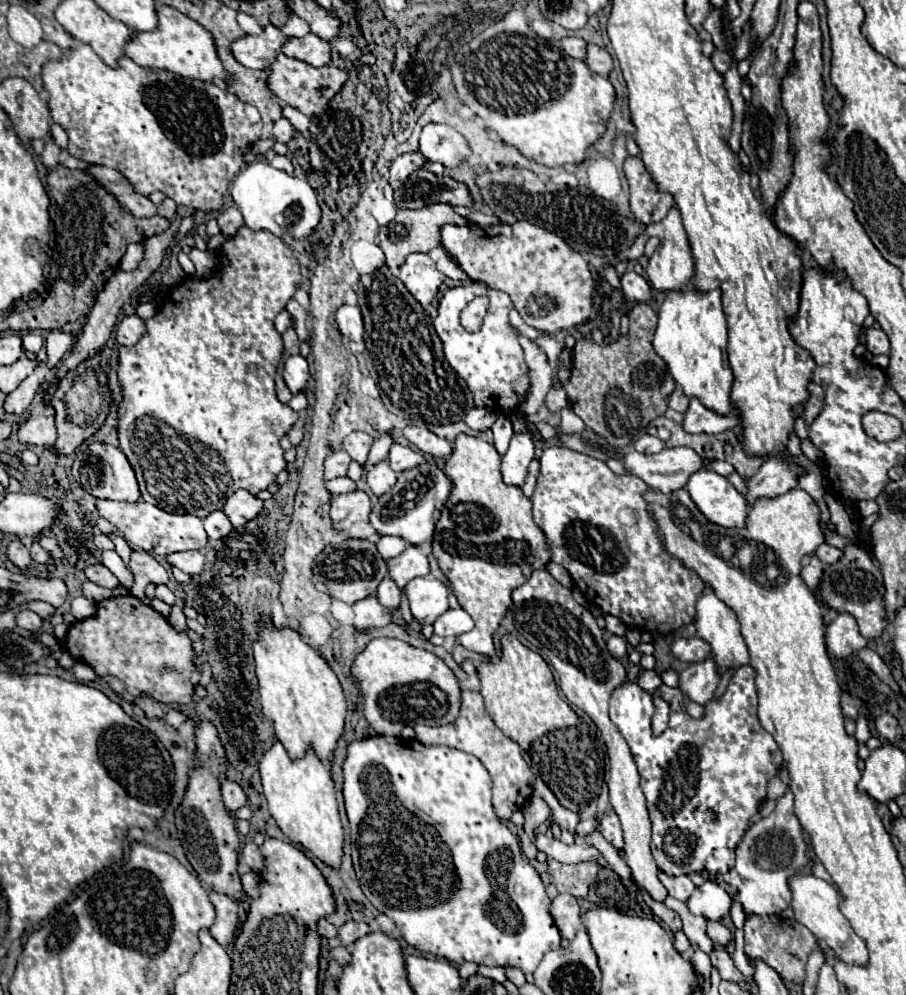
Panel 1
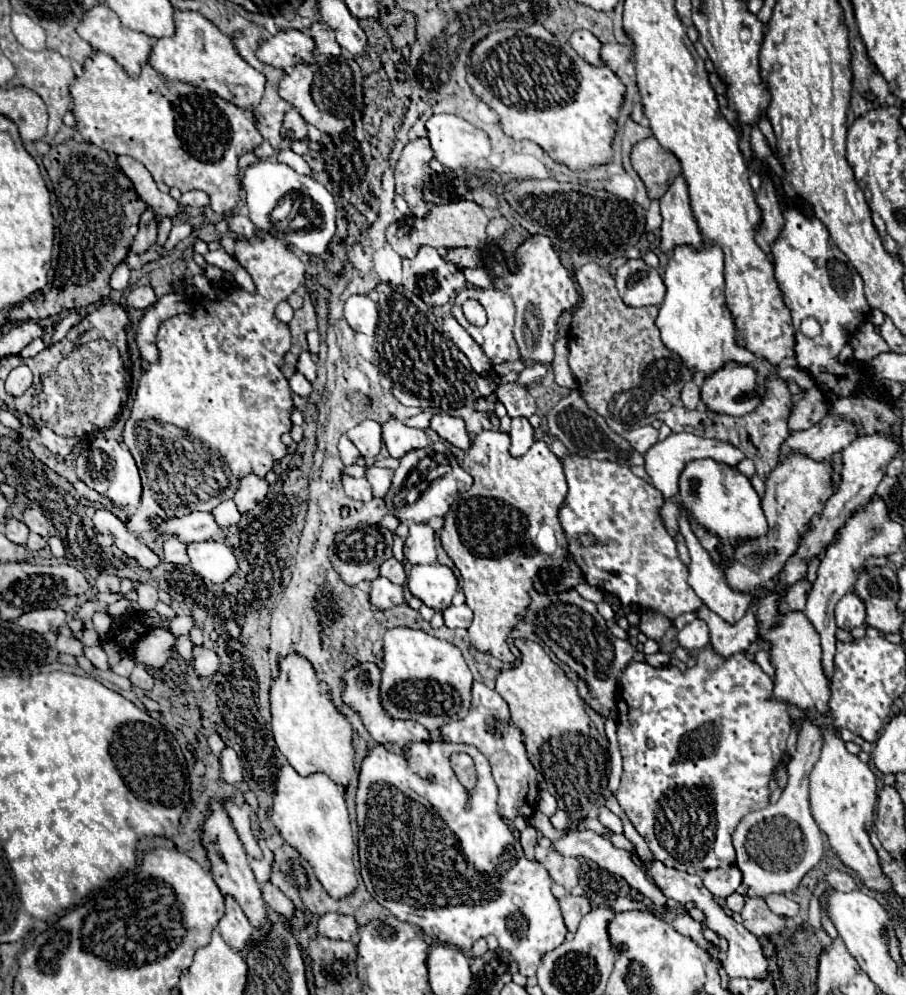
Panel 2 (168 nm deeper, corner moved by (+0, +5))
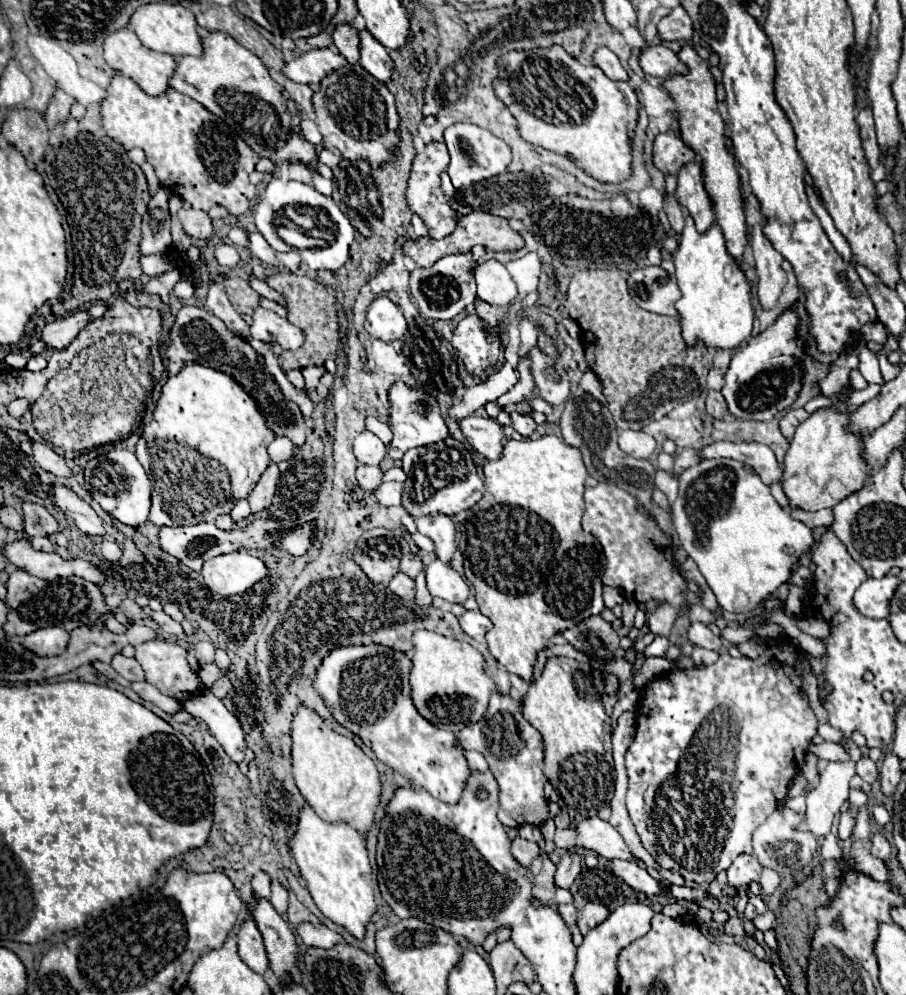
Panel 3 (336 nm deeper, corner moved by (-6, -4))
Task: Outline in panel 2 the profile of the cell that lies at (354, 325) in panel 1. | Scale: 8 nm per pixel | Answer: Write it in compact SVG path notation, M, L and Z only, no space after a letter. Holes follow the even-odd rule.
M351 295L345 301L345 319L353 331L375 335L379 325L379 307L377 301L367 295Z

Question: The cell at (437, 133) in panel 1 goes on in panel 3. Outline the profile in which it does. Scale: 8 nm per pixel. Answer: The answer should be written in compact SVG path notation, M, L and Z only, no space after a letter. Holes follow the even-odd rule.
M453 124L445 130L445 144L451 154L449 162L449 176L457 190L463 190L475 182L481 182L485 178L497 176L505 172L507 164L511 162L511 150L509 146L493 136L489 130L479 128L475 124Z

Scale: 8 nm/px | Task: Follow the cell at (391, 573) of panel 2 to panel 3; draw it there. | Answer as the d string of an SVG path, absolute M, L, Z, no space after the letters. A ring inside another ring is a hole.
M405 554L405 556L401 558L401 566L399 566L399 570L401 570L401 572L405 572L407 576L415 578L415 576L421 572L421 568L423 568L423 564L421 564L421 556Z

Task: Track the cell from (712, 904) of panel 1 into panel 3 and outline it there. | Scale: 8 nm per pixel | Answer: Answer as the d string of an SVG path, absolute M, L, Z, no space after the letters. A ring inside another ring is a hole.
M743 854L733 860L733 864L727 870L727 884L739 892L749 888L751 882L759 880L761 876L761 864L751 854Z

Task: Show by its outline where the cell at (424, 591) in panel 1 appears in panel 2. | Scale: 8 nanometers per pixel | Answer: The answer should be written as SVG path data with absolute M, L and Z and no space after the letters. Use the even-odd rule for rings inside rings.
M441 563L413 565L407 577L407 587L427 607L445 609L451 605L451 599L457 593L459 581L455 573Z

